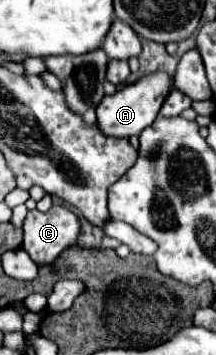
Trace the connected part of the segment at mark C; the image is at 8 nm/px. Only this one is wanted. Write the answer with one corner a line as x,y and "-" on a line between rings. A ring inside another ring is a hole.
53,204
49,212
31,210
23,224
23,248
38,265
49,265
59,254
77,244
81,234
79,216
61,206

